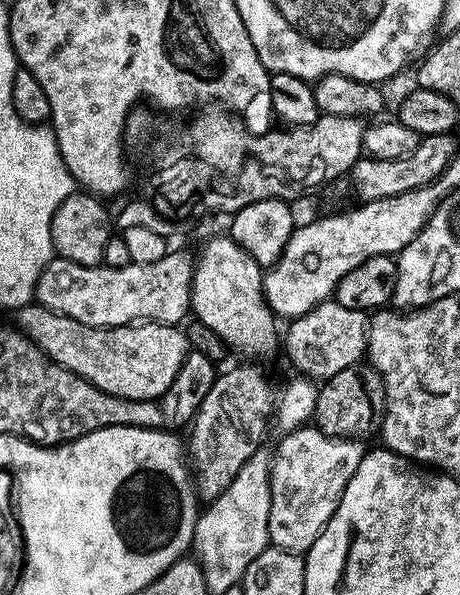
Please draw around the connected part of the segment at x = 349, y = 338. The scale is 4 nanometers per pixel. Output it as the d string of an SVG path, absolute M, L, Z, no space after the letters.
M331 298L289 321L284 328L284 352L294 363L295 373L315 382L323 382L340 371L357 365L366 356L367 313L348 310Z

